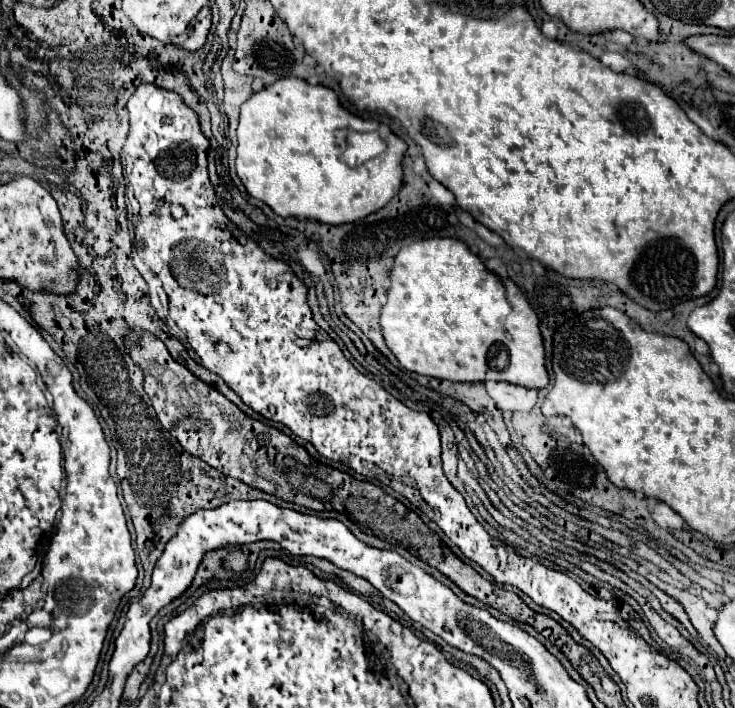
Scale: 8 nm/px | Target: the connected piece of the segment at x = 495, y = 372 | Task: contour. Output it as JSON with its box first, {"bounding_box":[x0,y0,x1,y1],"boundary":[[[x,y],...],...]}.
{"bounding_box":[379,238,549,388],"boundary":[[[429,238],[429,240],[417,242],[417,244],[409,244],[407,248],[401,248],[395,256],[389,278],[391,278],[391,288],[387,292],[387,302],[379,316],[379,326],[381,326],[383,338],[387,342],[387,348],[393,352],[393,356],[399,360],[399,364],[405,370],[411,370],[411,372],[417,372],[423,376],[441,378],[441,380],[451,380],[451,382],[501,380],[501,382],[509,382],[509,384],[517,384],[517,386],[525,386],[525,388],[545,388],[549,384],[549,374],[545,370],[543,338],[539,332],[539,318],[537,318],[535,310],[531,308],[531,304],[523,296],[523,292],[509,278],[501,278],[501,276],[493,274],[491,270],[487,270],[485,264],[475,254],[471,254],[471,250],[461,240],[457,240],[457,238]]]}

